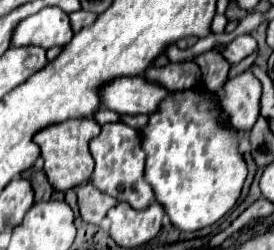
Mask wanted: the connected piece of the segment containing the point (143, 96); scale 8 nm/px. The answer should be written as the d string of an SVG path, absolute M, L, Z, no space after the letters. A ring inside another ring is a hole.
M140 75L118 77L100 87L100 101L106 109L112 109L116 113L148 115L156 111L156 105L164 99L164 93L164 87L150 83Z

